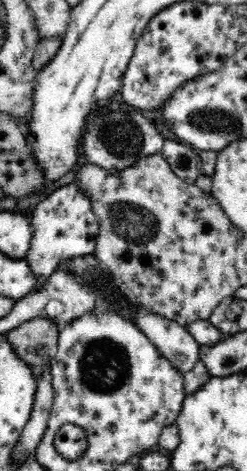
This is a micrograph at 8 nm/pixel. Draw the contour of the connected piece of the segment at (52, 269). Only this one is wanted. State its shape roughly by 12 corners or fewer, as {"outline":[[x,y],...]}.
{"outline":[[74,183],[37,203],[30,293],[95,251],[99,224]]}

